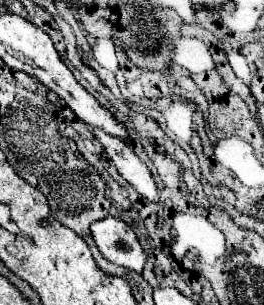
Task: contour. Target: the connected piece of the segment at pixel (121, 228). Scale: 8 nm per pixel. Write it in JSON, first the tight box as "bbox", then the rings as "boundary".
{"bbox":[91,217,145,273],"boundary":[[[105,217],[91,225],[91,235],[101,251],[101,255],[121,267],[141,273],[145,267],[145,251],[135,235],[135,231],[121,219]]]}

